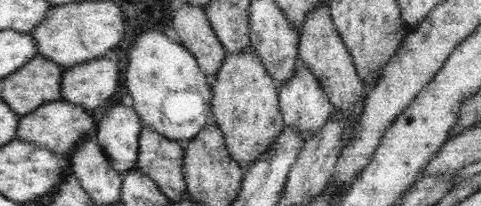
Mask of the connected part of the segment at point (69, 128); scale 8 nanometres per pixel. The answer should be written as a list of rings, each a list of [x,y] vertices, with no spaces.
[[[63,99],[52,100],[48,104],[36,107],[32,112],[21,115],[18,119],[16,138],[47,148],[60,157],[69,158],[78,143],[81,143],[88,135],[94,135],[96,120],[96,117],[92,117],[81,106],[76,106]]]

